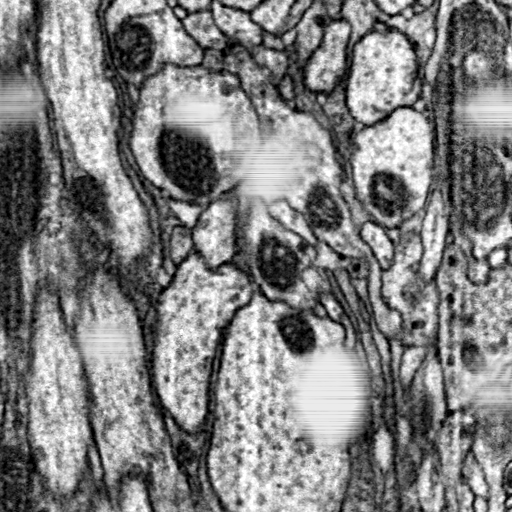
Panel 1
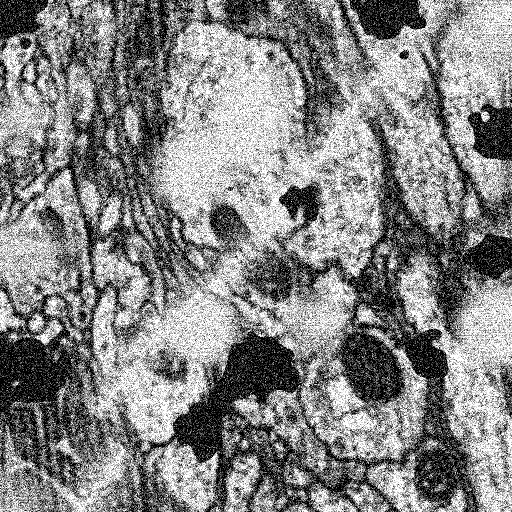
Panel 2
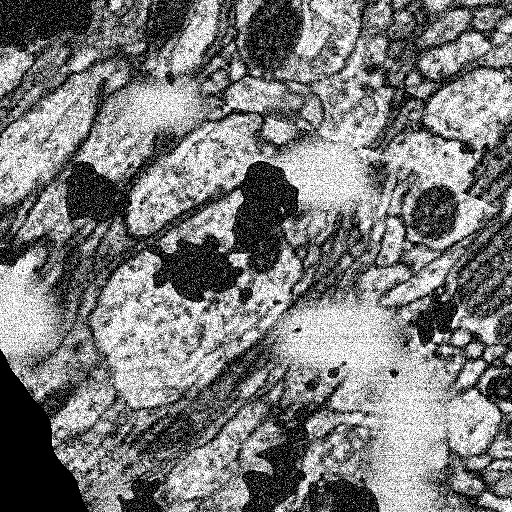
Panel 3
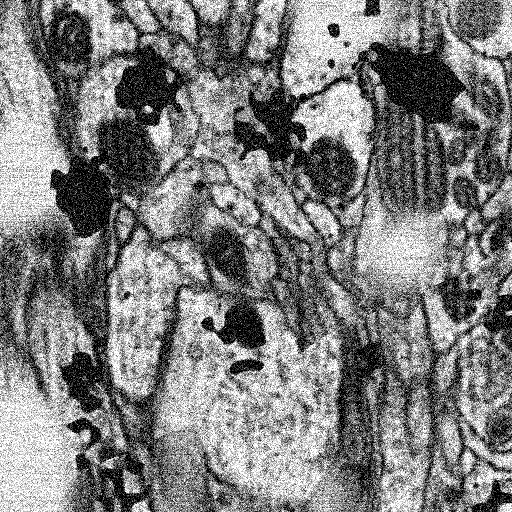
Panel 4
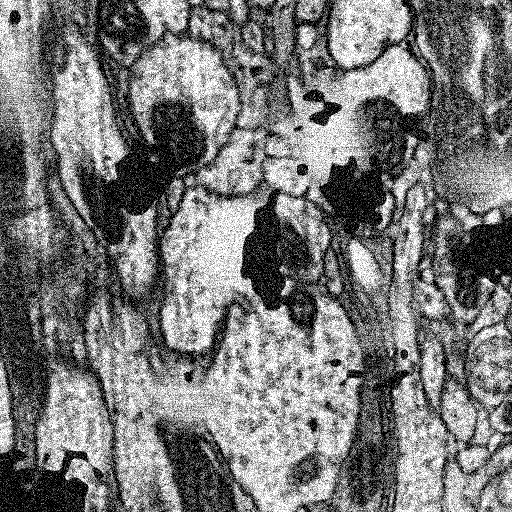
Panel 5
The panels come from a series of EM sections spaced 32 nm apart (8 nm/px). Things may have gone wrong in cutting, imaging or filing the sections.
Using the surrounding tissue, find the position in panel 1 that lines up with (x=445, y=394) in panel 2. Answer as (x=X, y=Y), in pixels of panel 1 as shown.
(x=115, y=128)

